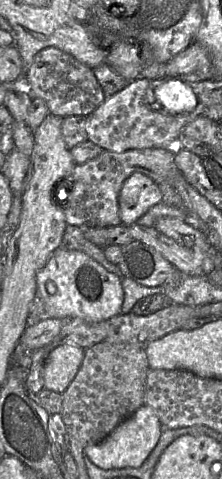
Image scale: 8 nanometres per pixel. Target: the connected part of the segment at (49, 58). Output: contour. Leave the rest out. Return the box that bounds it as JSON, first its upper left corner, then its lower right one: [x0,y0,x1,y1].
[19,47,106,118]

